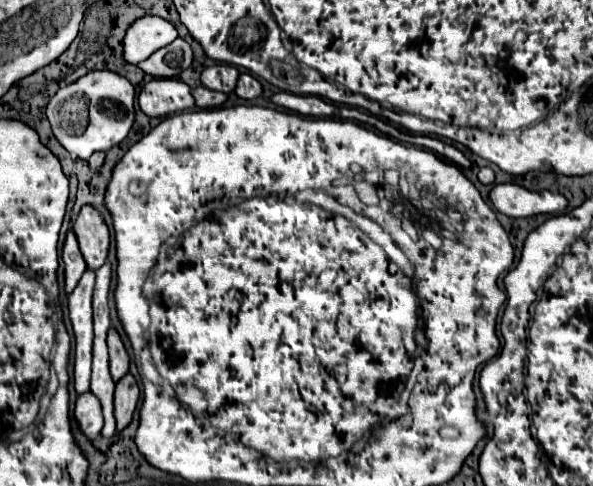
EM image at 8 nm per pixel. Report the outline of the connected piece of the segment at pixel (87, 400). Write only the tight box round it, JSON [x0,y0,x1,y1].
[75,391,103,439]

